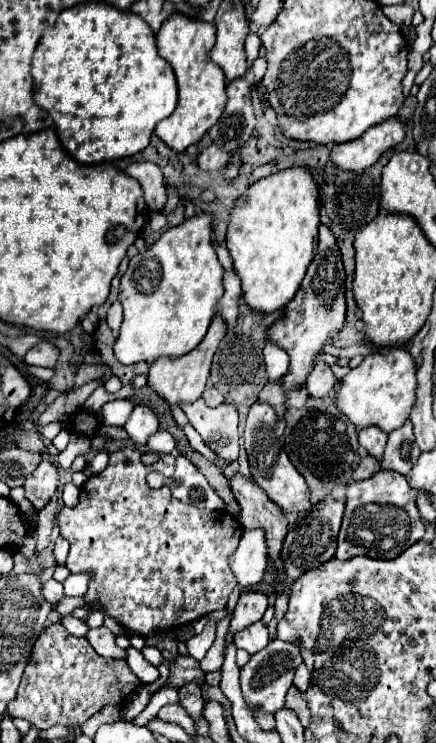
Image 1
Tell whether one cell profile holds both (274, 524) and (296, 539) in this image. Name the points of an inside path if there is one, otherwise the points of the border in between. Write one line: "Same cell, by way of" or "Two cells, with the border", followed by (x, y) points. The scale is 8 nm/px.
Two cells, with the border (287, 580), (287, 576), (285, 576), (284, 564), (281, 560), (281, 550), (286, 535), (289, 533), (290, 529)

